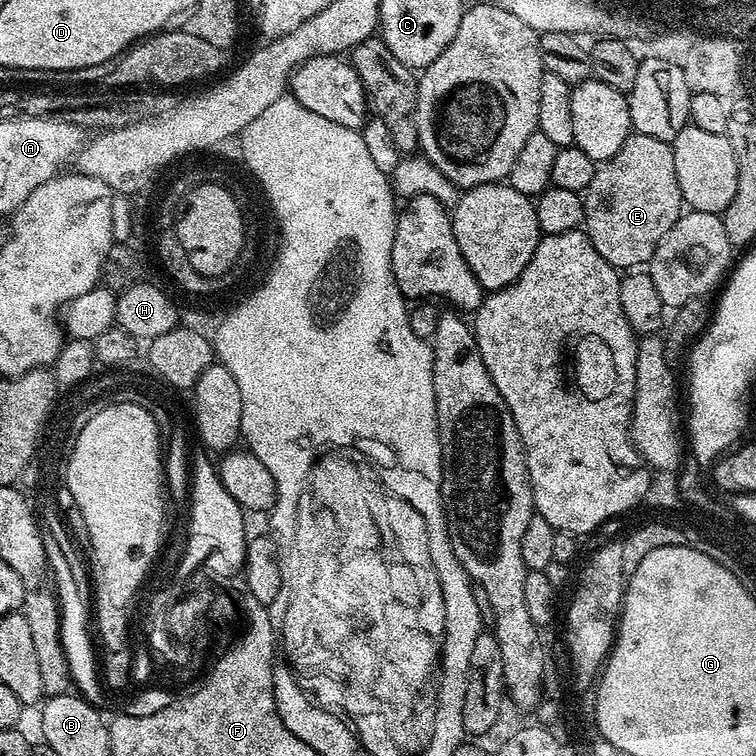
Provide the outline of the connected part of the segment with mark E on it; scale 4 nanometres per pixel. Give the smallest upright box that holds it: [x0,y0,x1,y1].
[583,132,682,270]

